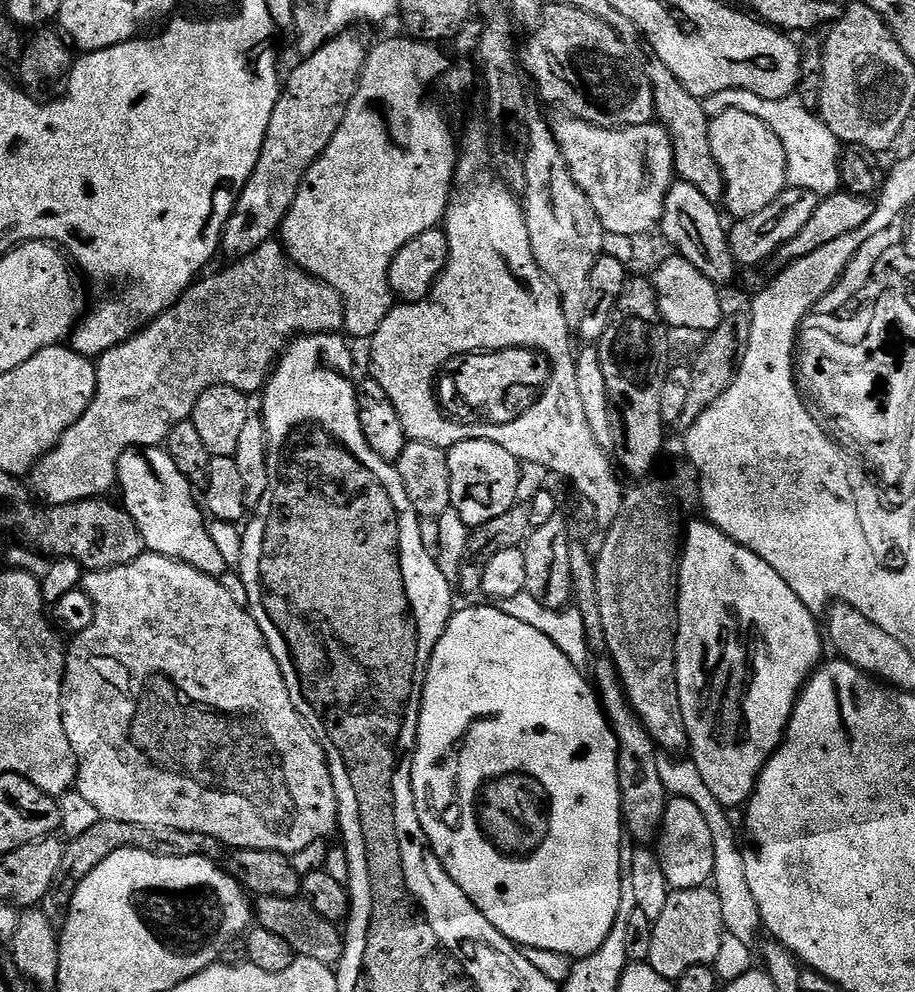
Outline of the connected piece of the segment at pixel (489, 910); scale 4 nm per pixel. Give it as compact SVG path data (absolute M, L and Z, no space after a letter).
M498 606L488 607L492 608L464 608L461 612L460 609L453 611L451 620L444 627L440 641L438 641L435 650L432 652L432 661L428 663L428 673L424 683L424 697L420 703L420 725L416 731L416 750L411 755L412 789L414 790L414 802L418 810L418 822L422 826L425 838L428 839L428 847L440 859L440 864L446 870L446 874L450 874L450 878L460 887L462 894L466 894L466 898L470 898L472 905L505 938L521 949L554 950L554 954L562 954L569 958L585 958L594 955L603 943L606 942L606 938L615 924L616 915L619 914L620 849L626 840L626 829L624 826L624 814L620 811L620 775L618 774L620 751L618 750L618 742L611 726L608 724L608 717L605 716L604 710L600 706L599 695L595 687L590 683L589 677L587 680L584 677L585 673L581 669L576 668L574 662L570 662L570 658L566 658L566 654L562 654L562 650L558 650L558 646L554 646L554 642L550 642L550 638L546 638L546 634L541 634L539 630L534 630L534 626L526 626L524 623L518 622L518 618L510 618L510 614L506 614Z

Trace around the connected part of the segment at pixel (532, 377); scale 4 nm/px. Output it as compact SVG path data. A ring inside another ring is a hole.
M504 348L501 352L459 357L452 361L447 372L457 398L478 415L485 416L492 426L499 426L512 423L523 412L536 407L548 387L550 360L530 348Z

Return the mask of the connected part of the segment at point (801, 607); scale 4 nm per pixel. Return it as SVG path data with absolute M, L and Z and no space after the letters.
M700 518L687 525L686 539L682 544L682 555L680 557L680 618L678 621L678 631L676 633L676 677L678 678L678 694L682 702L682 718L686 722L686 734L688 735L688 748L690 749L690 760L698 766L698 772L702 774L702 779L718 802L722 802L724 807L735 810L736 807L747 805L751 800L753 792L756 791L756 784L760 780L760 771L768 765L768 759L776 753L780 747L784 733L788 730L788 723L792 717L792 712L796 708L796 702L800 698L800 693L821 663L820 655L826 648L826 640L822 635L822 628L816 625L817 613L804 605L802 598L790 590L786 578L770 566L754 550L734 542L722 530L718 530L713 524L709 524L707 519Z

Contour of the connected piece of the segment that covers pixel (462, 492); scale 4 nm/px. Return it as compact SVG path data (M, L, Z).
M491 438L467 440L458 442L454 447L447 449L448 465L450 466L450 498L452 507L462 514L462 522L466 522L469 529L479 530L484 524L493 522L518 504L518 482L521 461L515 460L502 446L494 446Z

